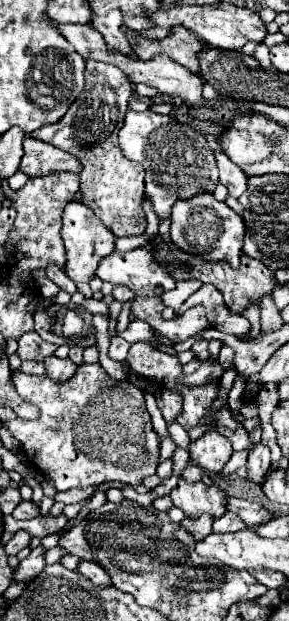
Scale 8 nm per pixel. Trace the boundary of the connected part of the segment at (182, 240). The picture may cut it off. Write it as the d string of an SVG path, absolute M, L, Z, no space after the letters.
M212 194L194 196L194 200L174 204L174 220L172 220L172 242L188 254L194 254L208 262L226 260L232 268L240 266L242 242L246 234L244 220L226 204L218 202Z

